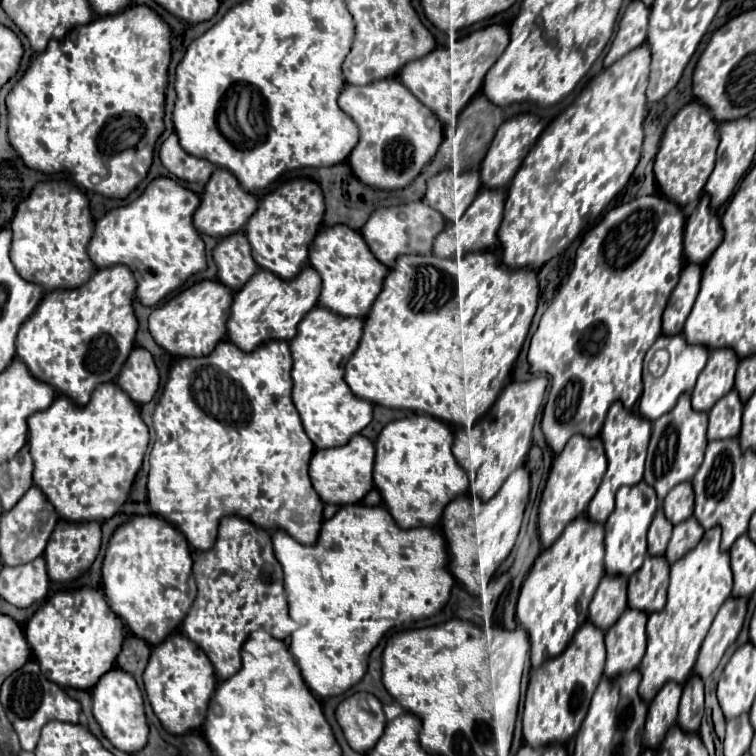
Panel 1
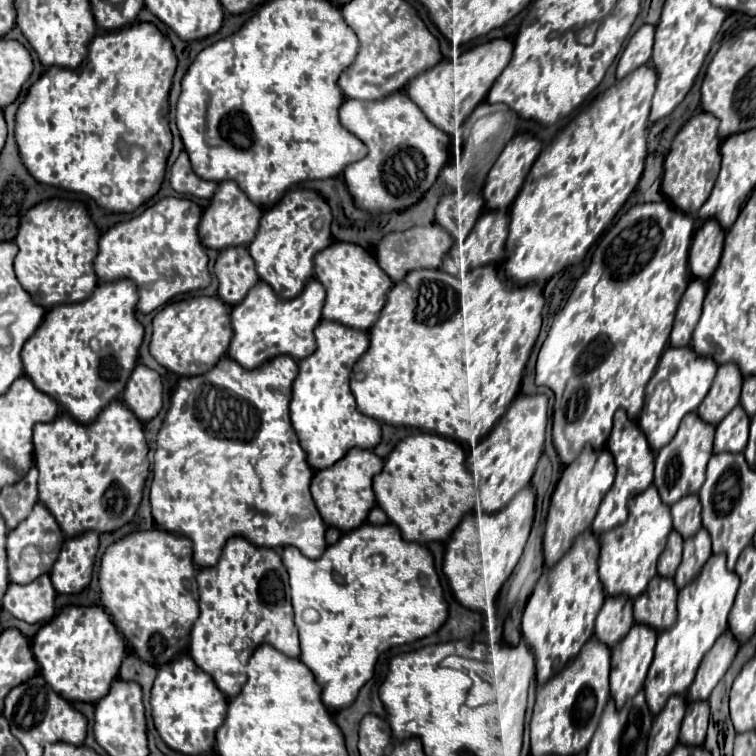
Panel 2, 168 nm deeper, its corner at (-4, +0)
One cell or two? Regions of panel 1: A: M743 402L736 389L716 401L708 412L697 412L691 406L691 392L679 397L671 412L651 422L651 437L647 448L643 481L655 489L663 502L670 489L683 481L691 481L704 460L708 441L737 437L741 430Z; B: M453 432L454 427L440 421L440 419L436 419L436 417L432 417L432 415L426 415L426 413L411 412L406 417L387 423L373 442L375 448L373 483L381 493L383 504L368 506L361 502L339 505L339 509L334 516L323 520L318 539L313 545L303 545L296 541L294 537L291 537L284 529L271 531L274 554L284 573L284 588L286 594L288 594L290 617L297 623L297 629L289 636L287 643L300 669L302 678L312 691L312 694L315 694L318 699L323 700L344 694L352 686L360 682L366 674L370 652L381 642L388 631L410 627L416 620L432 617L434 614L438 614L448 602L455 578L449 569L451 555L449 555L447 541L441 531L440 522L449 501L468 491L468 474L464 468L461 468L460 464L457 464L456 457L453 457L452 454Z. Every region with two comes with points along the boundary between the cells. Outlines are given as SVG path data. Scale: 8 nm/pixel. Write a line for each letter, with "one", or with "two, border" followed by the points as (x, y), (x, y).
A: two, border (707, 412), (706, 438), (708, 440)
B: two, border (383, 504), (392, 519), (402, 528), (406, 529), (423, 525), (439, 526)

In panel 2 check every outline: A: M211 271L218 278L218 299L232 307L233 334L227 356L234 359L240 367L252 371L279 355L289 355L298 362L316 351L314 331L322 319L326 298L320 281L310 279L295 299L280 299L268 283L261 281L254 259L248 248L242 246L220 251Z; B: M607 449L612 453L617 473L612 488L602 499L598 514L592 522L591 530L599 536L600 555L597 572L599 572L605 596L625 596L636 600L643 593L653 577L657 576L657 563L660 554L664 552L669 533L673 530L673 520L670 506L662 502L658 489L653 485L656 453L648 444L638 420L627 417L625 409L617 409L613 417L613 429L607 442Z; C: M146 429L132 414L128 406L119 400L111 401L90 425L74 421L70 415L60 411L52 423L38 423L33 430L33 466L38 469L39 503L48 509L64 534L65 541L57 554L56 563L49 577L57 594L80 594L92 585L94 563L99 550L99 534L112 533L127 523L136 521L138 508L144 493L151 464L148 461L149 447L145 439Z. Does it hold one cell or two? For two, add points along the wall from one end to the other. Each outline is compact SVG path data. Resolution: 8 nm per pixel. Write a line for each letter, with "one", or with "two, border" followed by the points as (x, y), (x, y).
A: two, border (260, 279), (240, 302), (232, 307)
B: two, border (652, 484), (627, 502), (628, 514), (625, 521), (598, 535)
C: two, border (99, 533), (95, 530), (88, 530), (76, 536), (65, 538)

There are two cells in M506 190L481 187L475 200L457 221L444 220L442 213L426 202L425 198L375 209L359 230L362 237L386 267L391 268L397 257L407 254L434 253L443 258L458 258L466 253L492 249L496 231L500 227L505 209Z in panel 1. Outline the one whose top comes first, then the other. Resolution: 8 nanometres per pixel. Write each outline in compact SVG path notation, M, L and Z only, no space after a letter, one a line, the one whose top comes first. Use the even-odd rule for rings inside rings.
M482 186L460 220L446 220L444 229L434 239L431 253L443 258L458 258L466 253L492 249L496 243L496 231L503 218L505 200L506 190L488 189Z
M422 198L375 209L359 231L376 259L391 268L396 258L401 255L431 253L434 239L444 229L445 224L442 213L436 212L436 209Z

